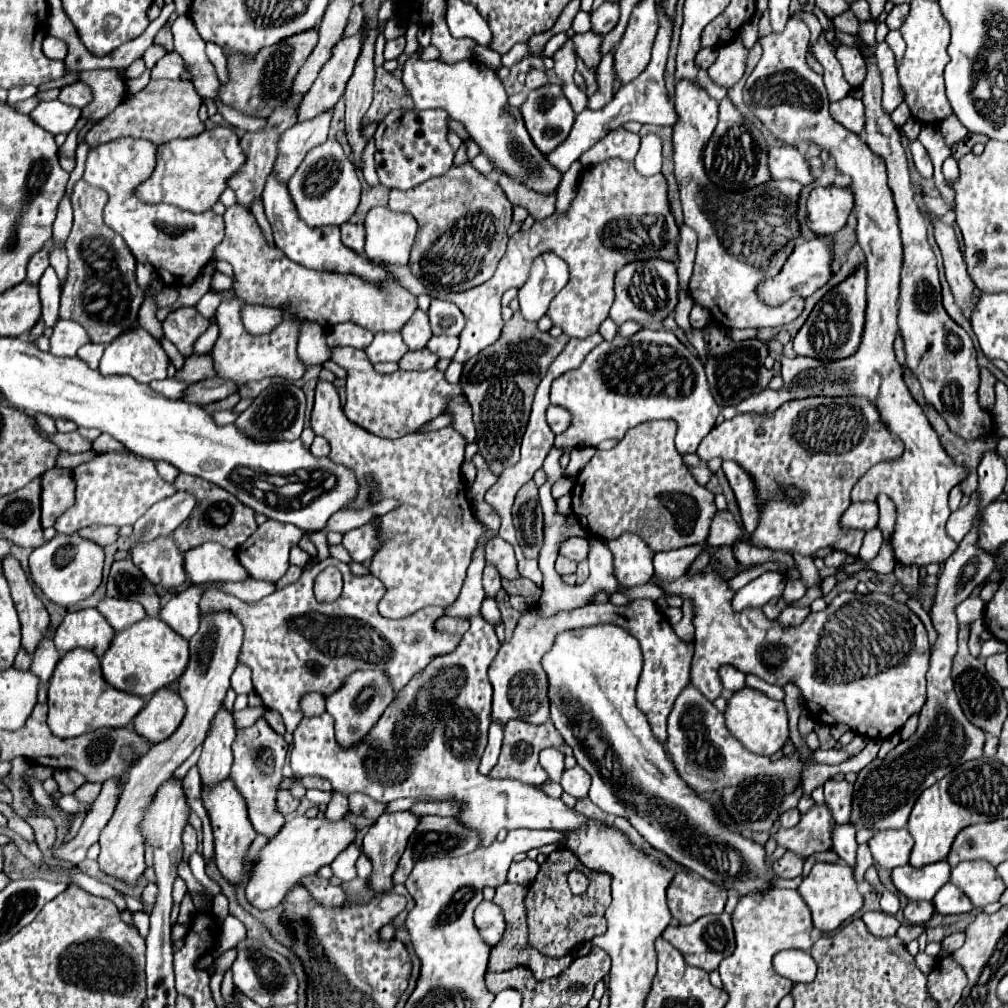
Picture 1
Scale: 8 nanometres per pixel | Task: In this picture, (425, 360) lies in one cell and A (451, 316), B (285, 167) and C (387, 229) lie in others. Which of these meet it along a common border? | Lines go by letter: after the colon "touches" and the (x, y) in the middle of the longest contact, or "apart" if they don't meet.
A: apart
B: apart
C: apart

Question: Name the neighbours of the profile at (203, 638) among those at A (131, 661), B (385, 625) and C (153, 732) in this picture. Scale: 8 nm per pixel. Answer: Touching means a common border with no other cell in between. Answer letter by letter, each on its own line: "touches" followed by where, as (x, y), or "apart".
A: touches (188, 660)
B: touches (239, 622)
C: touches (179, 723)

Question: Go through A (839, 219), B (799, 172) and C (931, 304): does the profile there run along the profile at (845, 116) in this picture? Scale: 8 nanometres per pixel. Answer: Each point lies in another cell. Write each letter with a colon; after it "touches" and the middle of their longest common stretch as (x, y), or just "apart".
A: apart
B: apart
C: touches (864, 116)

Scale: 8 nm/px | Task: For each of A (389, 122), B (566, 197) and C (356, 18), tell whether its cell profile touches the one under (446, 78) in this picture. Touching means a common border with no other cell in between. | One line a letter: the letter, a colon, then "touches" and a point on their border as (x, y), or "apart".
A: touches (434, 108)
B: touches (560, 181)
C: apart

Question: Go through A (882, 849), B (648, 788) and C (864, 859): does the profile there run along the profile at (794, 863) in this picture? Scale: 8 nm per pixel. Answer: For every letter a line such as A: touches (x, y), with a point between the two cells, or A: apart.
A: apart
B: touches (773, 869)
C: apart

